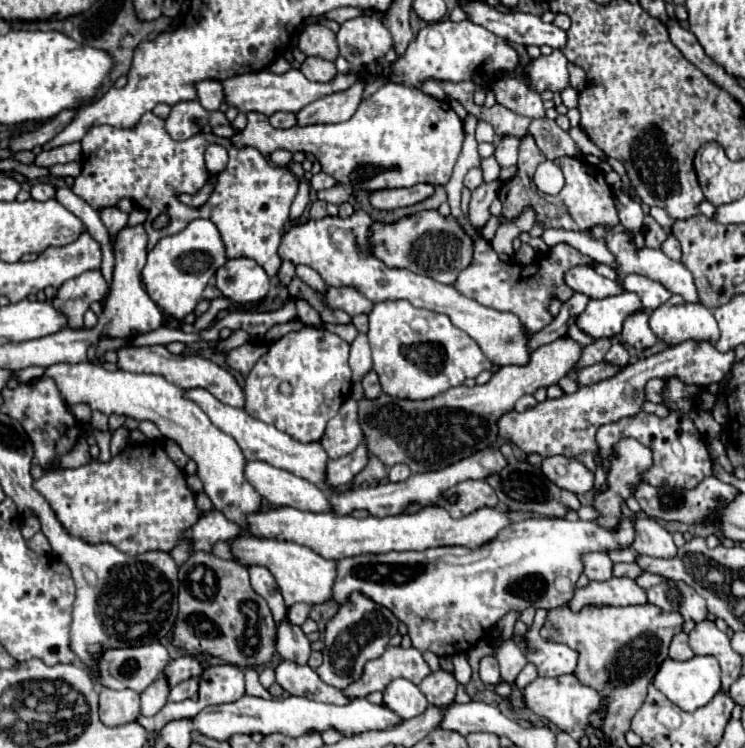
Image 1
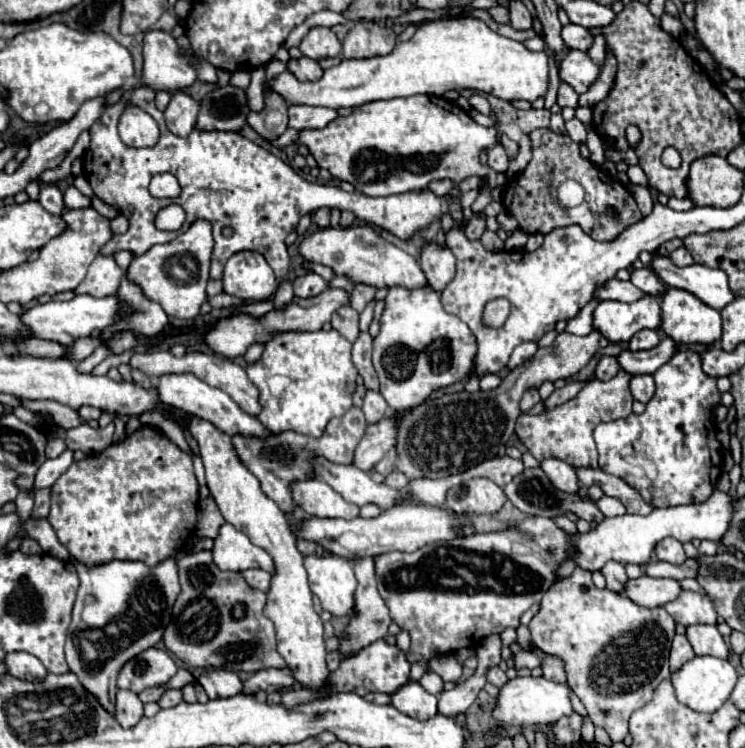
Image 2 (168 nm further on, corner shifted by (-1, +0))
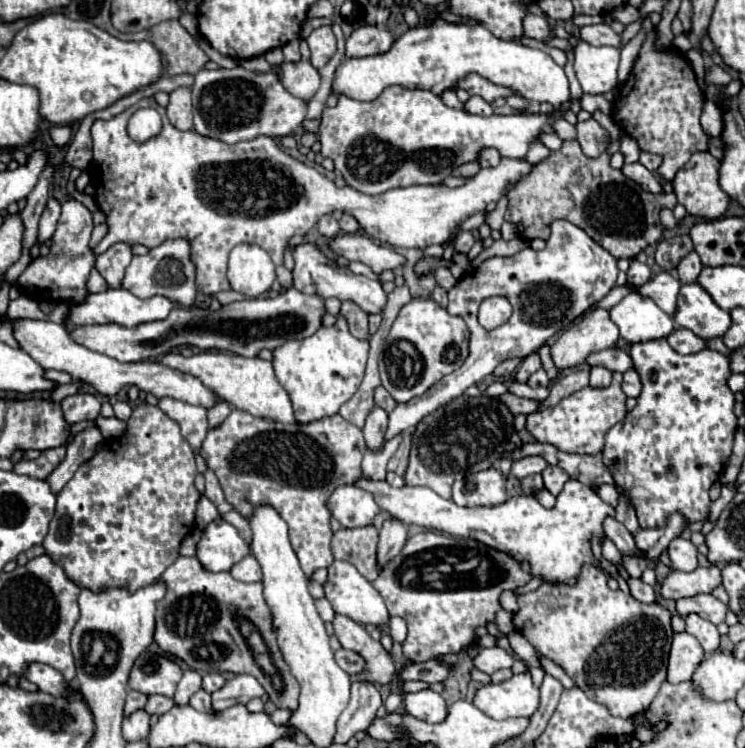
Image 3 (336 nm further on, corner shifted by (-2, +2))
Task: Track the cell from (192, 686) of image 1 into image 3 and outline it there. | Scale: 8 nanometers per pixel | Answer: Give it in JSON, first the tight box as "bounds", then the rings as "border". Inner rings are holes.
{"bounds":[144,694,174,716],"border":[[[156,694],[156,696],[148,696],[148,702],[146,702],[144,710],[146,710],[148,714],[162,716],[162,714],[166,714],[172,706],[174,706],[174,700],[172,700],[172,698],[166,698],[166,696]]]}

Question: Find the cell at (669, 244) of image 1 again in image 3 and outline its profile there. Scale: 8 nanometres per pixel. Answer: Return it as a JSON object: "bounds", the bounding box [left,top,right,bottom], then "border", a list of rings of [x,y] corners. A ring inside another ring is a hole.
{"bounds":[678,252,702,284],"border":[[[690,252],[686,258],[682,258],[682,262],[678,264],[678,278],[682,284],[694,284],[702,272],[702,262],[698,258],[696,252]]]}

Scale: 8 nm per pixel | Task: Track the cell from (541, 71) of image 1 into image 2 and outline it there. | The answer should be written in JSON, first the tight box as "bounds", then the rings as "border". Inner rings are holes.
{"bounds":[559,50,599,94],"border":[[[569,50],[569,54],[559,62],[559,80],[569,84],[577,94],[587,92],[595,82],[599,68],[589,60],[585,52]]]}

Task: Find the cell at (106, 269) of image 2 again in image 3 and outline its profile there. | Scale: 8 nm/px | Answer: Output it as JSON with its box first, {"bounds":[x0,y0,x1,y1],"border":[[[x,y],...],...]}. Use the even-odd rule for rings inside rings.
{"bounds":[96,242,132,288],"border":[[[116,242],[114,246],[110,246],[104,254],[100,254],[96,258],[96,268],[98,272],[106,278],[106,282],[110,284],[110,288],[118,288],[122,282],[122,274],[126,270],[126,266],[132,260],[132,246],[126,242]]]}

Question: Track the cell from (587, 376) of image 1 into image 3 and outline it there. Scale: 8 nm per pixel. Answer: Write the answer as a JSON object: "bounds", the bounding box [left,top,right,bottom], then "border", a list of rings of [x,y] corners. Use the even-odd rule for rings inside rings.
{"bounds":[498,392,540,416],"border":[[[506,392],[506,394],[498,396],[498,400],[500,400],[502,404],[506,404],[506,406],[508,406],[508,410],[510,410],[514,416],[518,416],[518,414],[532,414],[532,412],[540,406],[536,400],[518,398],[518,396],[510,394],[510,392]]]}

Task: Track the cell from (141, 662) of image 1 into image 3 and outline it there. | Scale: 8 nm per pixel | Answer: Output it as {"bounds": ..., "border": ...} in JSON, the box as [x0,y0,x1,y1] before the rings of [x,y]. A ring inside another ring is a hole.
{"bounds":[128,652,182,698],"border":[[[144,652],[134,662],[128,684],[132,690],[138,690],[146,696],[164,694],[172,698],[180,678],[182,678],[182,668],[178,664],[160,654]]]}

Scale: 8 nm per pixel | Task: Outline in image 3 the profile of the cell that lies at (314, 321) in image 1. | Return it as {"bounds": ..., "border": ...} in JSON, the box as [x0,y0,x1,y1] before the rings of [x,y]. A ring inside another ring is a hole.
{"bounds":[294,242,388,314],"border":[[[302,242],[294,248],[294,288],[304,294],[318,294],[322,298],[338,298],[340,302],[352,300],[356,302],[366,314],[380,314],[388,302],[388,294],[384,292],[382,284],[376,280],[368,280],[366,276],[354,274],[348,266],[336,266],[334,260],[326,258],[326,254],[310,242]]]}

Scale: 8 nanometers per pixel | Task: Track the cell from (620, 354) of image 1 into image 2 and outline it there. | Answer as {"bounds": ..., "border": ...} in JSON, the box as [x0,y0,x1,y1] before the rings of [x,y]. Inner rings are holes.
{"bounds":[595,356,621,380],"border":[[[603,356],[599,360],[599,364],[597,364],[595,378],[599,378],[599,380],[611,380],[619,370],[621,370],[621,366],[619,366],[615,356]]]}

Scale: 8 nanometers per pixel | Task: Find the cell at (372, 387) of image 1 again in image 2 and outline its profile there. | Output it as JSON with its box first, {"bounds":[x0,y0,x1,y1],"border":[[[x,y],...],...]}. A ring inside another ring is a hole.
{"bounds":[363,390,389,424],"border":[[[367,390],[365,400],[363,400],[363,414],[367,424],[375,424],[389,412],[389,406],[385,404],[385,398],[377,390]]]}

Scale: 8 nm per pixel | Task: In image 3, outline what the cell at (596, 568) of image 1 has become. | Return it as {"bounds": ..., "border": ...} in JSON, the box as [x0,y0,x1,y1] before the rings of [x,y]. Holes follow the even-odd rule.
{"bounds":[628,578,658,604],"border":[[[630,578],[630,580],[628,580],[628,586],[630,586],[630,592],[632,592],[632,596],[634,596],[636,600],[640,600],[640,602],[644,602],[644,604],[654,604],[654,602],[658,602],[656,590],[654,590],[652,586],[644,584],[642,580]]]}

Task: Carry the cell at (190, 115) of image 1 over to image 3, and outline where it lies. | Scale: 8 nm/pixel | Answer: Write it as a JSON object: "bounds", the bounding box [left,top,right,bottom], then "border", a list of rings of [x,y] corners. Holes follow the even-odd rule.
{"bounds":[166,88,192,130],"border":[[[176,88],[170,92],[170,102],[166,106],[166,114],[178,130],[190,130],[192,128],[192,100],[190,100],[190,88]]]}

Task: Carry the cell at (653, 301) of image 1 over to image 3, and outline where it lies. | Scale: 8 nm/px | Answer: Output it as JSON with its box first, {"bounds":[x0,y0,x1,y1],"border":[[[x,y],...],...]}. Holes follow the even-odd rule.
{"bounds":[628,260,650,286],"border":[[[632,260],[630,268],[628,268],[628,282],[632,286],[642,286],[648,280],[650,280],[650,268],[638,260]]]}

